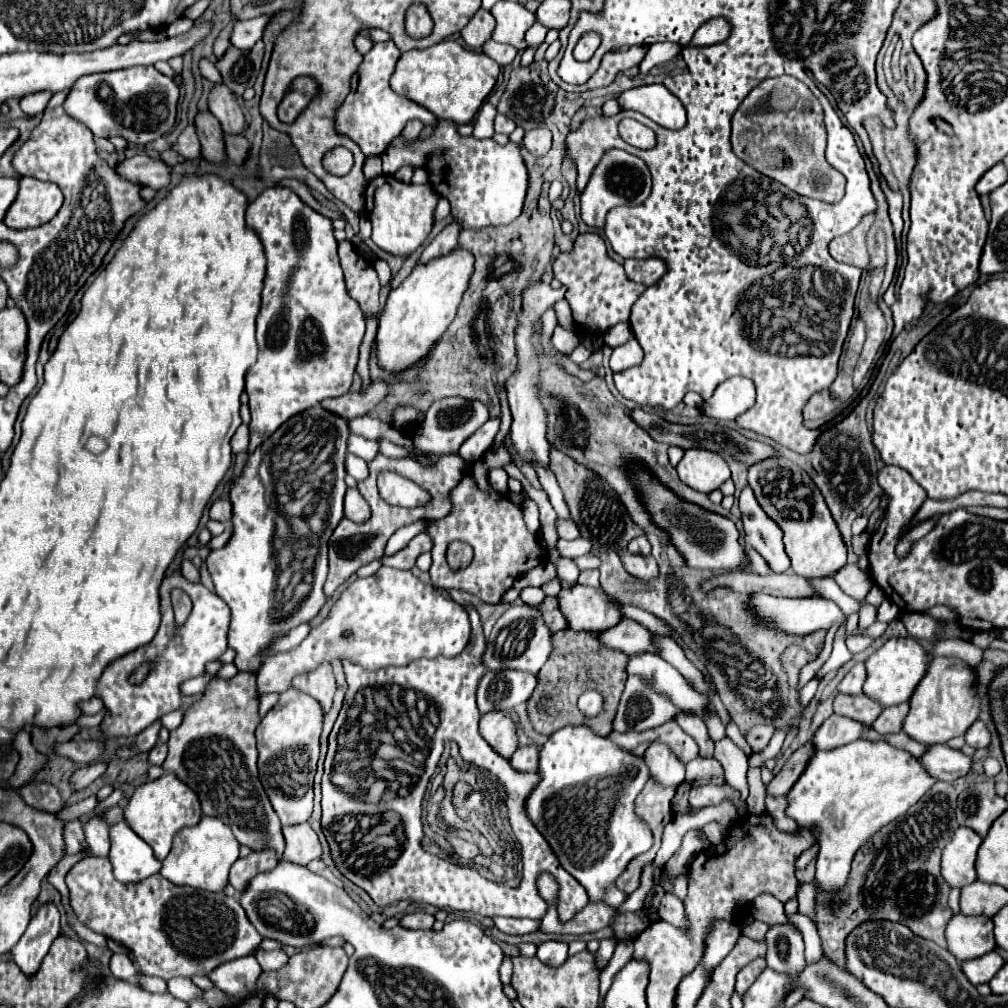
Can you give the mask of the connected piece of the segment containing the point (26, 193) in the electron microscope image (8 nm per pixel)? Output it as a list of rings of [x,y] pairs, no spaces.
[[[20,178],[20,190],[16,204],[8,210],[4,224],[8,228],[36,228],[50,222],[62,206],[62,192],[54,182],[42,182],[36,178]]]

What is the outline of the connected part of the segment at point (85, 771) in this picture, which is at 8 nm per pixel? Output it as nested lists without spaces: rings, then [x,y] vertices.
[[[96,762],[92,766],[86,766],[82,770],[78,770],[74,776],[72,776],[72,786],[74,788],[86,788],[88,784],[92,784],[96,778],[100,778],[108,768],[108,762]]]

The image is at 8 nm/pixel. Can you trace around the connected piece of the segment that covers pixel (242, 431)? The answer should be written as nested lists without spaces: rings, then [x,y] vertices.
[[[242,424],[236,434],[232,436],[232,450],[234,454],[240,454],[240,452],[248,452],[248,426]]]

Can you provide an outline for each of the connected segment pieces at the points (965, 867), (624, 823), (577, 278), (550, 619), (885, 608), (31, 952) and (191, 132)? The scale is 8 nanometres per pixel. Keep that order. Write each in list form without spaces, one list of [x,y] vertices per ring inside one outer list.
[[[960,826],[954,832],[954,838],[942,852],[942,876],[952,888],[962,888],[978,880],[976,876],[976,852],[982,844],[982,838],[966,826]]]
[[[568,724],[542,746],[538,772],[542,780],[528,796],[528,816],[552,846],[562,868],[586,888],[590,902],[620,906],[626,894],[616,888],[616,878],[632,858],[654,844],[650,826],[634,812],[634,800],[650,778],[644,758],[616,746],[586,724]]]
[[[594,232],[580,234],[570,252],[560,252],[552,262],[552,272],[554,278],[566,286],[566,300],[572,308],[578,334],[602,334],[618,322],[628,322],[632,304],[646,290],[644,284],[626,278],[622,264],[608,256],[604,240]]]
[[[554,596],[554,598],[546,598],[546,600],[540,604],[540,612],[542,612],[546,624],[552,628],[552,632],[558,632],[558,630],[562,630],[564,626],[568,626],[568,620],[564,620],[556,596]]]
[[[884,600],[884,602],[878,606],[878,620],[880,620],[880,622],[892,620],[896,614],[898,614],[898,608],[896,608],[896,604],[892,604],[890,600]]]
[[[52,902],[40,906],[38,914],[28,924],[28,930],[12,950],[14,962],[26,976],[32,976],[40,970],[40,964],[48,954],[50,944],[58,936],[58,930],[60,930],[58,908]]]
[[[188,124],[184,128],[184,132],[180,134],[178,142],[174,144],[174,150],[182,156],[186,156],[188,160],[198,160],[202,156],[202,150],[200,150],[200,140],[196,136],[196,126],[194,124]]]

